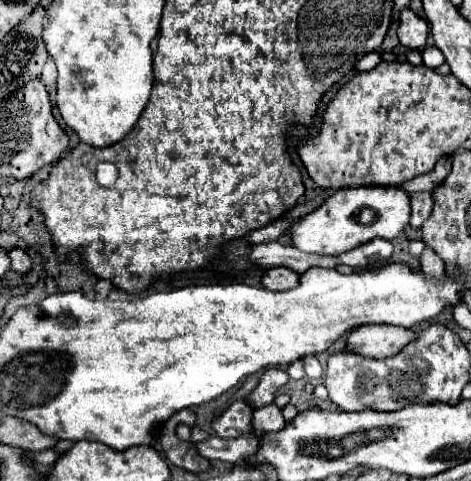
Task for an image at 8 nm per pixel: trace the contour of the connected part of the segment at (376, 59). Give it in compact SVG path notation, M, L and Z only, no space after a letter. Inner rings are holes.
M374 51L374 53L368 53L366 57L362 57L362 61L356 63L356 69L358 69L358 71L370 71L370 69L374 69L380 61L382 61L382 55L380 55L378 51Z

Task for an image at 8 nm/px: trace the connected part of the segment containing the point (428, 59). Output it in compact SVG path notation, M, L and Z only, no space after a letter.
M424 47L422 49L422 59L426 67L440 67L444 63L444 55L436 47Z

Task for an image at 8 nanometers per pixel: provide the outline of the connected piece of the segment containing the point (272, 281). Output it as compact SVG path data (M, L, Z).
M272 267L264 273L262 277L262 287L270 289L270 291L286 291L286 289L294 289L294 285L298 285L298 273L288 269L288 267Z

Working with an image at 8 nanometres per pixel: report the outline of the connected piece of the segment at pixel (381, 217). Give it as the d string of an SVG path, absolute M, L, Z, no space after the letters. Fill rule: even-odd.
M350 187L330 195L322 207L298 219L290 229L294 247L306 253L340 255L376 237L394 239L410 223L410 195L402 187Z

